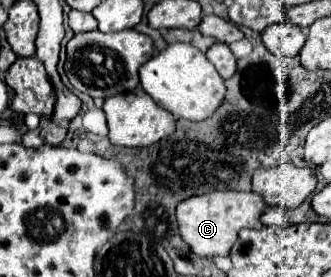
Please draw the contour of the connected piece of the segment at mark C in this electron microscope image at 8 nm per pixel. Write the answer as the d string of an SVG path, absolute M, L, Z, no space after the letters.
M215 190L201 196L191 196L177 206L179 236L189 246L193 254L201 258L227 256L235 244L237 232L243 228L261 228L261 212L265 202L255 192L235 192L235 190Z

